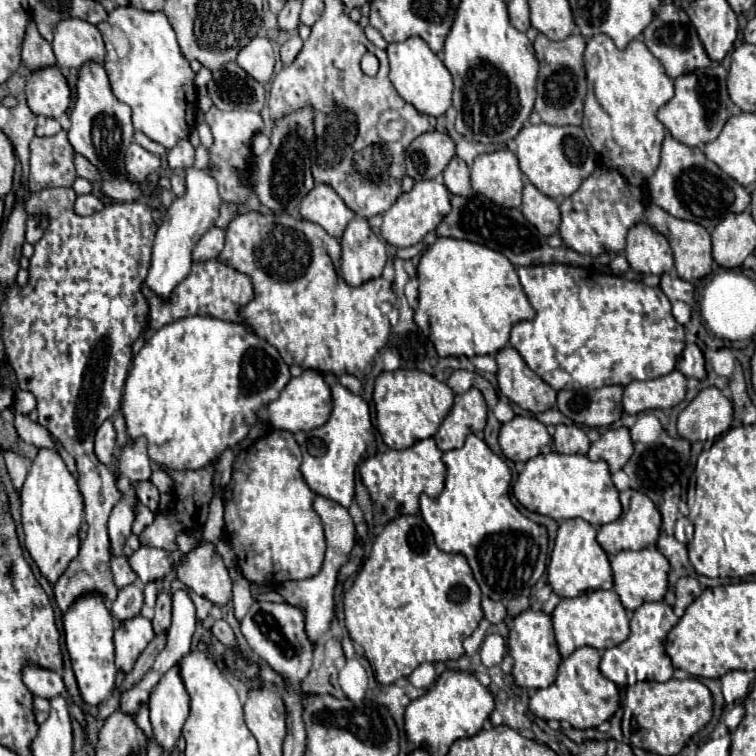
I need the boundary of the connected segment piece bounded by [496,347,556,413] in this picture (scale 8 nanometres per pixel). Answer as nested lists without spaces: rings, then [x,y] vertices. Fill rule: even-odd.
[[[504,347],[496,353],[498,363],[498,387],[518,407],[542,413],[554,407],[556,391],[542,381],[520,357],[514,347]]]

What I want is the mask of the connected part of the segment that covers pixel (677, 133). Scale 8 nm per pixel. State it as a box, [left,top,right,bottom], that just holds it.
[658,63,734,147]

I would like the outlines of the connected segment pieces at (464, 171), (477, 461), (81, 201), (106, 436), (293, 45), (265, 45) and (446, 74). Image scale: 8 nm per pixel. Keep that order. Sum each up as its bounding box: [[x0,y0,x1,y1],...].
[[444,157,472,195],[420,435,548,601],[74,195,104,215],[94,419,116,465],[280,35,302,65],[236,37,274,85],[386,37,452,117]]

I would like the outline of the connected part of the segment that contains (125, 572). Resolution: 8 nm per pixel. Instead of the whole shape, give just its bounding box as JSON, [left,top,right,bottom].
[110,553,136,589]

